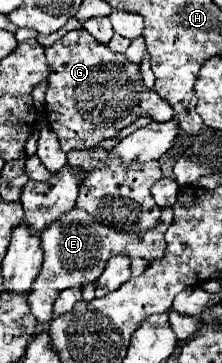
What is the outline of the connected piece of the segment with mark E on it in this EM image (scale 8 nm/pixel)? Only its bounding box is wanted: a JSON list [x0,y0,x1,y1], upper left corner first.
[27,208,174,324]

